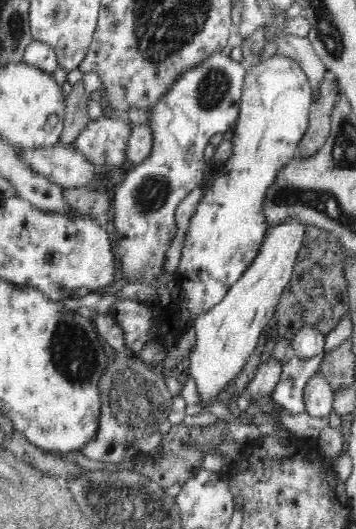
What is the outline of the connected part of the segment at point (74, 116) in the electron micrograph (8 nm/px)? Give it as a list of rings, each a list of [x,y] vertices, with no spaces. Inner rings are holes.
[[[82,81],[76,83],[68,99],[66,100],[66,115],[64,118],[64,129],[60,143],[73,146],[76,138],[90,121],[87,113],[87,101],[90,100],[89,93],[83,88]]]

